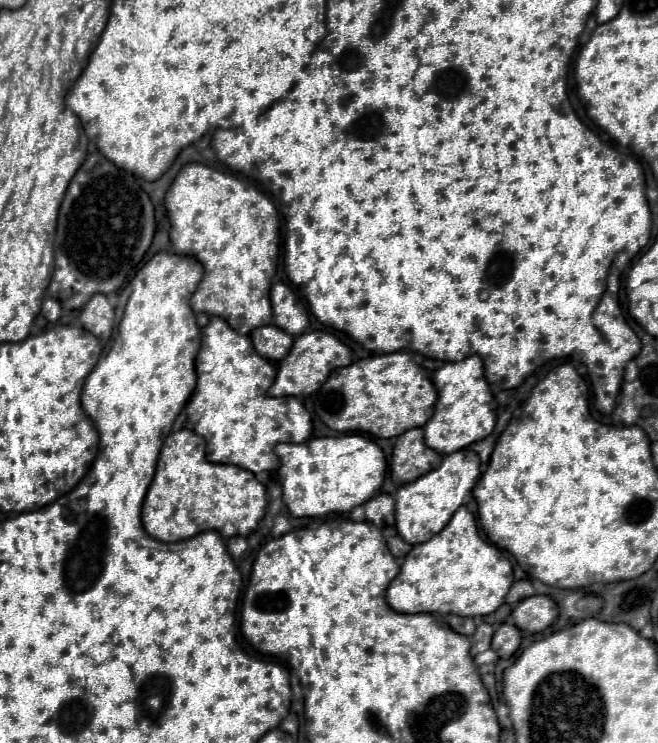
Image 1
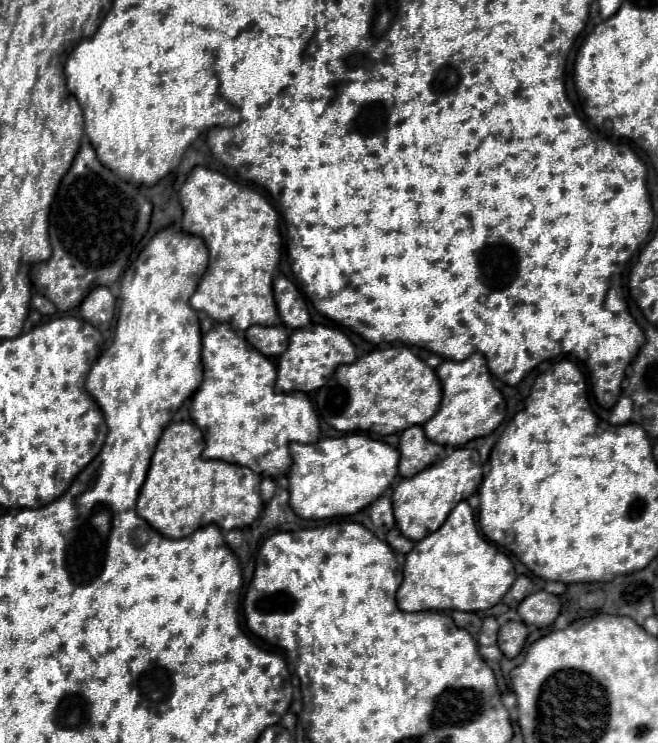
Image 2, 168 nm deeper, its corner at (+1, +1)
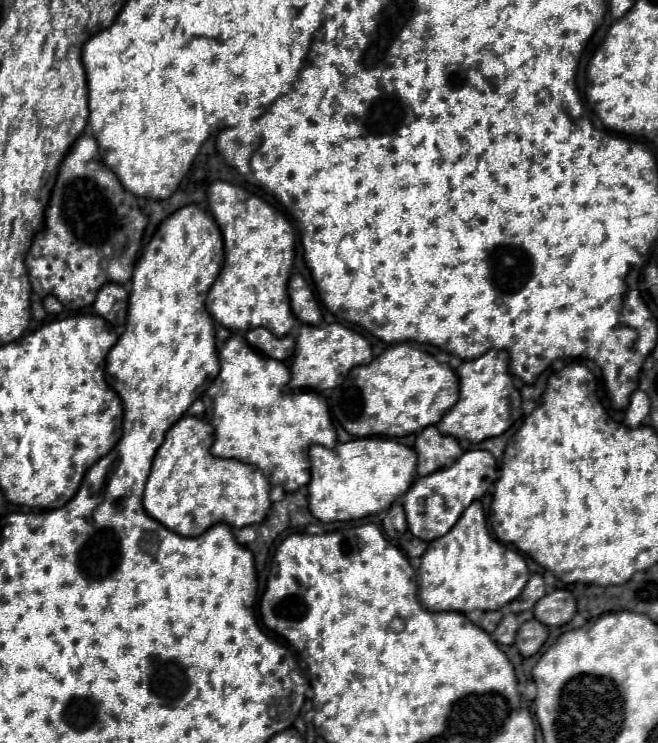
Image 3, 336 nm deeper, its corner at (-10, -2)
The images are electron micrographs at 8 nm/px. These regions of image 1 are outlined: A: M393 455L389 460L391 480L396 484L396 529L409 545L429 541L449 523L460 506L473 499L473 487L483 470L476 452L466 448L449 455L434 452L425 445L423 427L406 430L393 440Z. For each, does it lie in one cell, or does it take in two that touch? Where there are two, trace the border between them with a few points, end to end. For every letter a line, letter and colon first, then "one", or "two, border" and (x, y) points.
A: two, border (443, 456), (439, 465), (415, 479), (403, 483), (397, 488)

